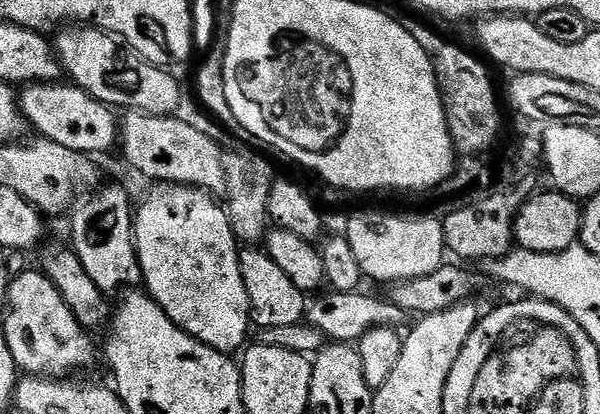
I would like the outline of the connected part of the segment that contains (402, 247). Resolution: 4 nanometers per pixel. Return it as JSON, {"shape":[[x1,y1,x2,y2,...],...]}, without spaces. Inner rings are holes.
{"shape":[[358,210,346,221,345,235,357,262,361,262,364,277,370,280,412,280,445,263,445,241,442,219,431,216,398,216,395,212,367,212]]}

